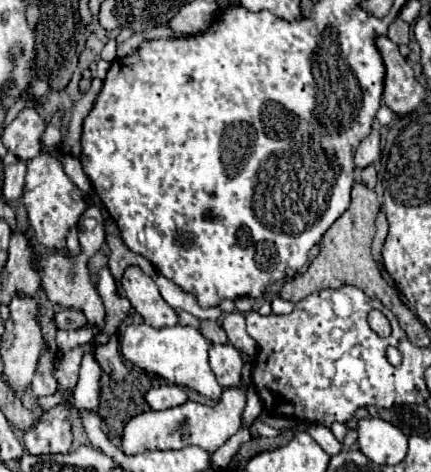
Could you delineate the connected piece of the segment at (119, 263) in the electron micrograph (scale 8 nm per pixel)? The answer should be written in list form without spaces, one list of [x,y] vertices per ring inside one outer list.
[[[109,219],[105,223],[105,231],[107,231],[107,247],[109,247],[109,269],[115,277],[115,281],[121,279],[123,271],[129,267],[129,265],[137,265],[141,267],[147,275],[155,275],[155,269],[153,265],[139,253],[133,253],[121,239],[121,231],[117,229],[115,221]]]

